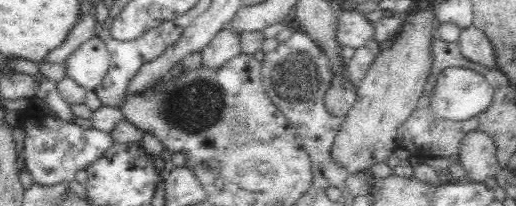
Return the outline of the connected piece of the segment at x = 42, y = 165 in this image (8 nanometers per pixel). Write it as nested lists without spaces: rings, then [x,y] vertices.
[[[29,105],[18,111],[19,123],[17,130],[24,134],[23,160],[27,172],[35,184],[53,186],[75,180],[79,170],[86,169],[91,162],[97,160],[112,142],[109,132],[96,128],[82,128],[76,123],[65,123],[52,112],[45,113],[42,108]]]

